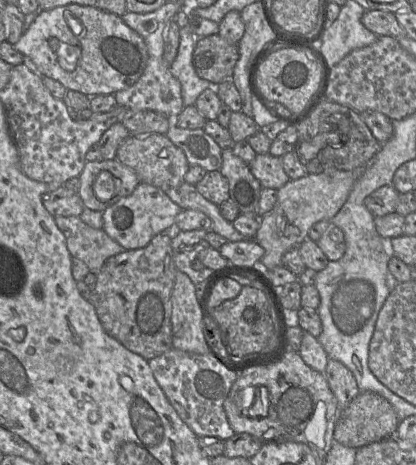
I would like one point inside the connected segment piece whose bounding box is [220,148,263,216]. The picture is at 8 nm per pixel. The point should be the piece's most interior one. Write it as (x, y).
(244, 188)

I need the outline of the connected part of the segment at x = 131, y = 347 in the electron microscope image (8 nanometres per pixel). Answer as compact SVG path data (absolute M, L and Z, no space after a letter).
M171 232L157 234L149 244L110 257L96 274L90 303L103 330L129 351L149 361L173 349L171 292L176 267Z

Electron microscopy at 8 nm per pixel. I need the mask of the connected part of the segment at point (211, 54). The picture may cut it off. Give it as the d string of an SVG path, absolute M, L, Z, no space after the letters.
M218 34L200 37L193 51L193 66L197 75L213 84L232 79L239 59L237 44Z

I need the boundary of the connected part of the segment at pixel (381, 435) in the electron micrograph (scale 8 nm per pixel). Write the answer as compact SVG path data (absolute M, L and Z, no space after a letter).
M360 392L345 408L339 410L333 439L346 447L358 449L394 437L399 422L394 408L386 399L373 392Z

